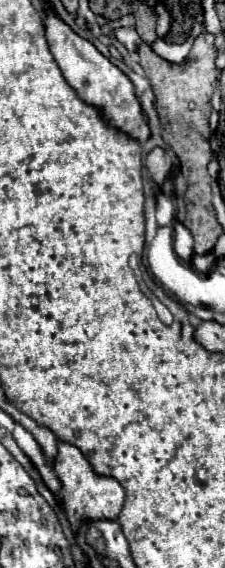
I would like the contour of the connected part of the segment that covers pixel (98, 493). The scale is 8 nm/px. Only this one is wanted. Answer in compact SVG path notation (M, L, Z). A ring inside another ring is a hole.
M66 442L58 444L58 456L54 462L54 472L58 480L62 482L62 492L64 492L64 508L66 516L72 524L72 530L78 532L82 524L96 522L96 520L116 520L118 514L122 512L124 506L124 488L114 480L114 478L104 478L96 476L84 458L84 454Z

